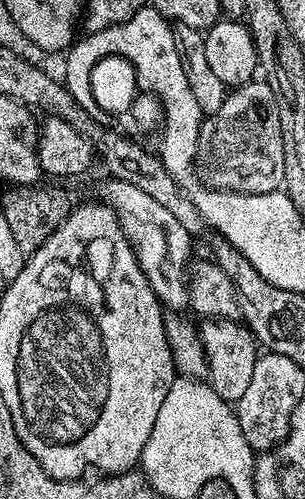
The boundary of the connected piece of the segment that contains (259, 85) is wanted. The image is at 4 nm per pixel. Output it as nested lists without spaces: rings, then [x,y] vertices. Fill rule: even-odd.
[[[252,78],[247,84],[232,87],[228,91],[225,102],[221,102],[221,110],[217,110],[214,116],[208,116],[203,121],[199,137],[197,138],[197,152],[195,154],[195,173],[204,188],[212,188],[214,192],[240,192],[241,194],[269,194],[280,191],[285,174],[285,150],[281,146],[281,121],[277,118],[277,98],[269,87],[266,79]]]

